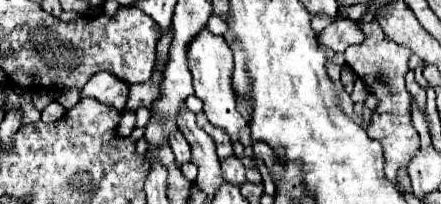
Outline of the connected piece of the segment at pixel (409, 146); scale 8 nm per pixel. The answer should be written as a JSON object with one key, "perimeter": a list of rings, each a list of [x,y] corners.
{"perimeter":[[[377,18],[371,22],[357,20],[357,24],[361,26],[365,40],[361,44],[349,46],[345,50],[345,60],[347,66],[365,82],[367,90],[377,98],[377,108],[371,112],[367,134],[381,142],[385,152],[385,178],[391,184],[397,184],[399,168],[407,168],[419,150],[419,134],[411,122],[411,96],[405,90],[405,74],[409,72],[407,60],[411,50],[389,40],[383,34]]]}

